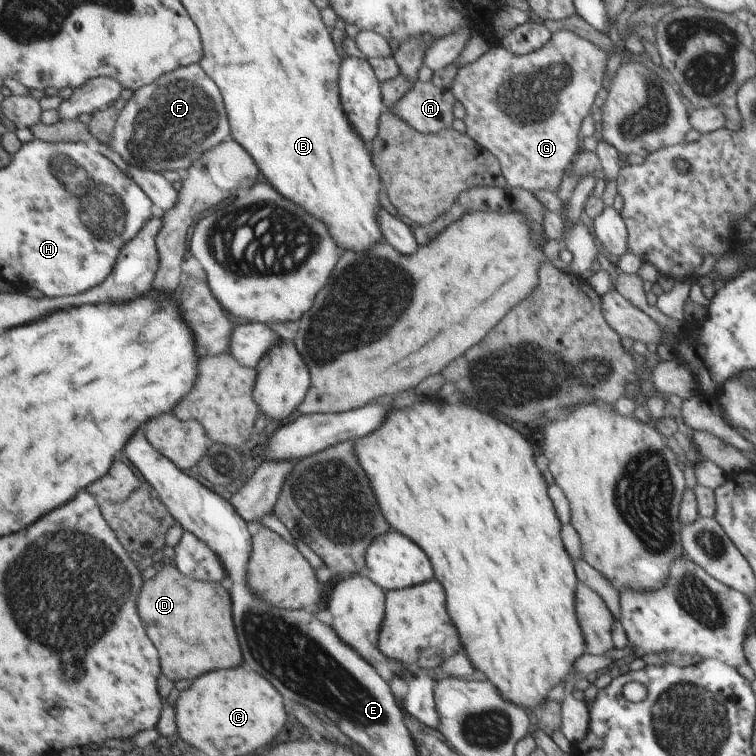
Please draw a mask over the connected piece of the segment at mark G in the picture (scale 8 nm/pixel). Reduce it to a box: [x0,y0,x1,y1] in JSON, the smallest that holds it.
[451,30,609,192]

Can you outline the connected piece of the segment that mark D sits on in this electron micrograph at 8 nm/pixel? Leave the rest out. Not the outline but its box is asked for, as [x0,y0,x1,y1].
[136,564,242,679]

